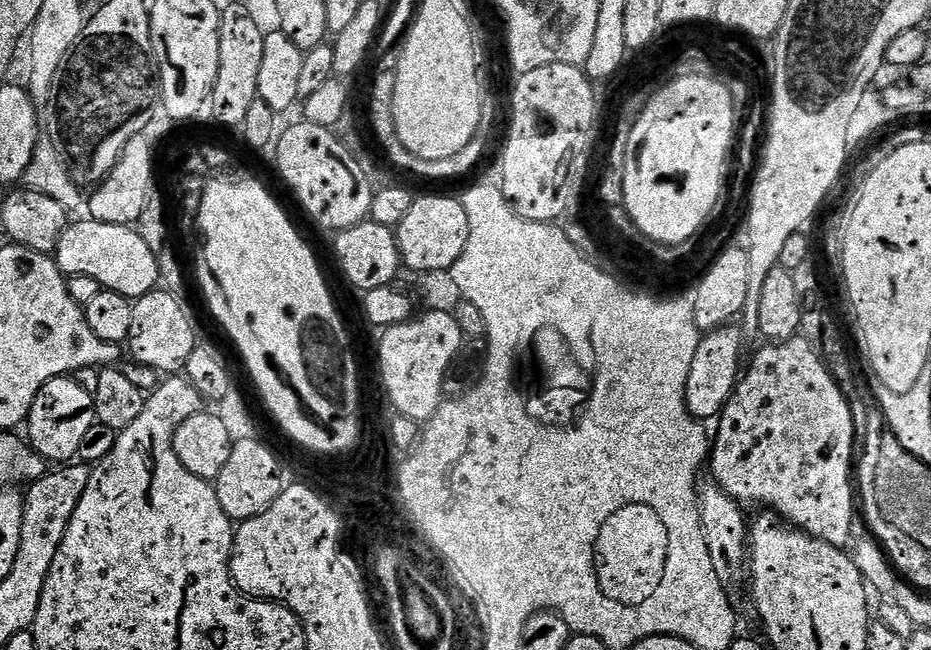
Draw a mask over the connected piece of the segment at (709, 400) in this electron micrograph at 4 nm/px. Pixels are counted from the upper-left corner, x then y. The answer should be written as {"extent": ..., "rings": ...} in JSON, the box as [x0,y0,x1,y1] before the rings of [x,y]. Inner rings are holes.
{"extent":[686,326,745,421],"rings":[[[736,326],[716,328],[713,332],[701,335],[700,345],[690,366],[690,378],[686,390],[686,406],[695,420],[715,421],[728,404],[742,375],[740,359],[744,356],[745,333]]]}

